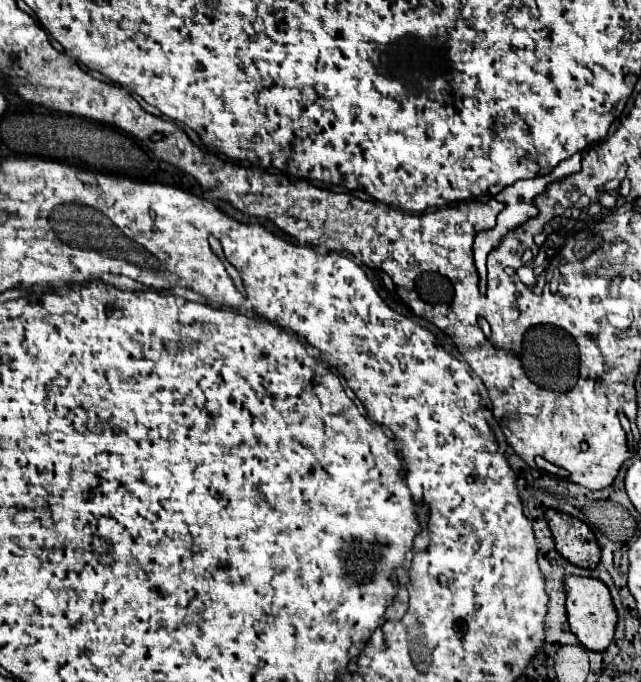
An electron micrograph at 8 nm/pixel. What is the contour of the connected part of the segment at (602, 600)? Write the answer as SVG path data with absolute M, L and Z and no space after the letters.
M565 575L563 583L567 591L567 617L569 617L571 631L577 635L583 647L591 651L607 649L617 625L617 613L611 603L607 585L595 577L579 577L579 575Z

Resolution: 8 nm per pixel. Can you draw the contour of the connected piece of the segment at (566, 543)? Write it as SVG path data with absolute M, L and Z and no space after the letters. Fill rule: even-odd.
M557 509L545 511L545 521L553 533L557 551L579 567L595 569L601 557L601 549L595 541L593 531L579 519L565 515Z

